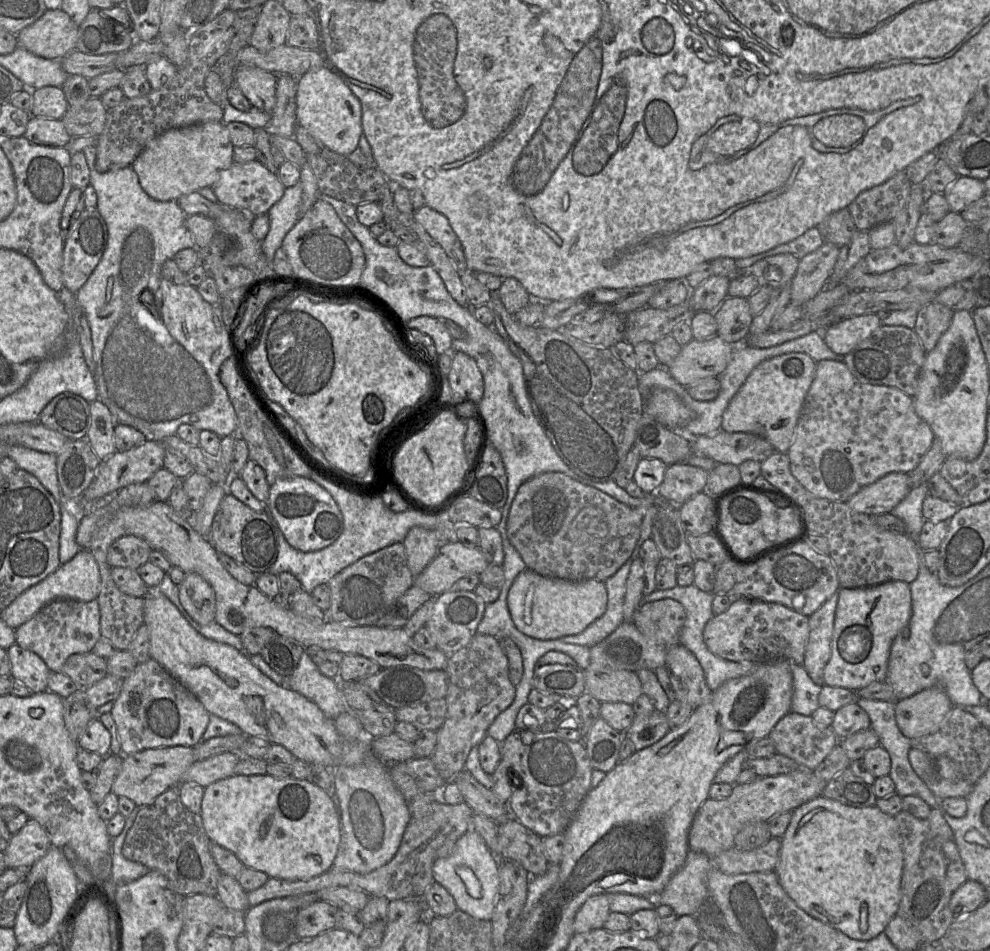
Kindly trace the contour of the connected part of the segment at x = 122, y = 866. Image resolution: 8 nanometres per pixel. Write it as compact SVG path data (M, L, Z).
M139 808L133 811L127 818L125 818L125 826L121 833L114 839L112 839L112 870L111 879L116 885L123 885L133 882L144 875L146 875L150 869L145 865L126 859L122 854L122 847L126 839L127 833L133 826L136 819Z

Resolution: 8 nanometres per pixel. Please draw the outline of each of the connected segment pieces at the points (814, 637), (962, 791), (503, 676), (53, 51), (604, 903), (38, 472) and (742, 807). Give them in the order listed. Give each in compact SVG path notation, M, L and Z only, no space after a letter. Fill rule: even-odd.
M835 592L809 616L809 638L802 666L815 684L824 685L824 668L831 656L834 620L839 592Z
M910 748L908 758L915 773L938 799L967 798L972 791L974 785L963 777L959 766L951 758L939 756L933 759L916 748Z
M475 634L461 649L450 655L447 674L447 713L437 733L431 760L445 781L451 781L464 770L470 750L484 739L495 718L507 709L515 698L515 686L509 678L508 660L497 639Z
M61 8L47 9L38 20L22 29L16 36L19 45L36 56L50 60L60 60L76 49L78 26Z
M596 894L589 897L575 916L574 934L603 928L610 912L607 894Z
M10 446L7 449L7 456L15 461L19 469L35 476L61 504L61 490L57 477L57 455L22 446Z
M799 767L788 774L757 777L750 783L735 784L726 799L708 798L699 807L688 832L689 850L703 853L713 859L734 847L735 836L746 824L767 822L780 813L792 812L807 801L820 796L827 783L818 778L813 770Z

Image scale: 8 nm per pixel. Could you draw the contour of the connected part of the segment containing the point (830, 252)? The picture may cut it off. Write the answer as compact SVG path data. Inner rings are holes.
M824 243L799 260L797 272L792 278L790 302L805 304L829 285L839 252L838 246Z

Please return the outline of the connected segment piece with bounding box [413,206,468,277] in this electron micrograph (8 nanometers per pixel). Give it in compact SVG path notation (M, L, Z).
M422 206L413 212L413 219L443 248L460 277L461 273L468 271L461 242L442 214L428 206Z

